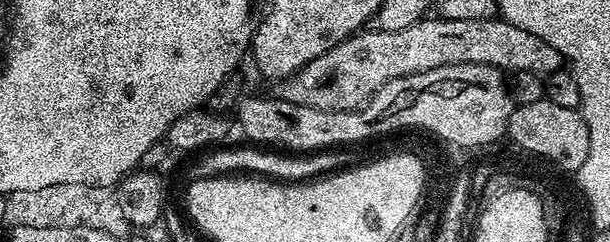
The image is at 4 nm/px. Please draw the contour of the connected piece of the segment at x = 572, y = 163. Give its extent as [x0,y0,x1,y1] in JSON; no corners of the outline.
[507,98,589,173]

